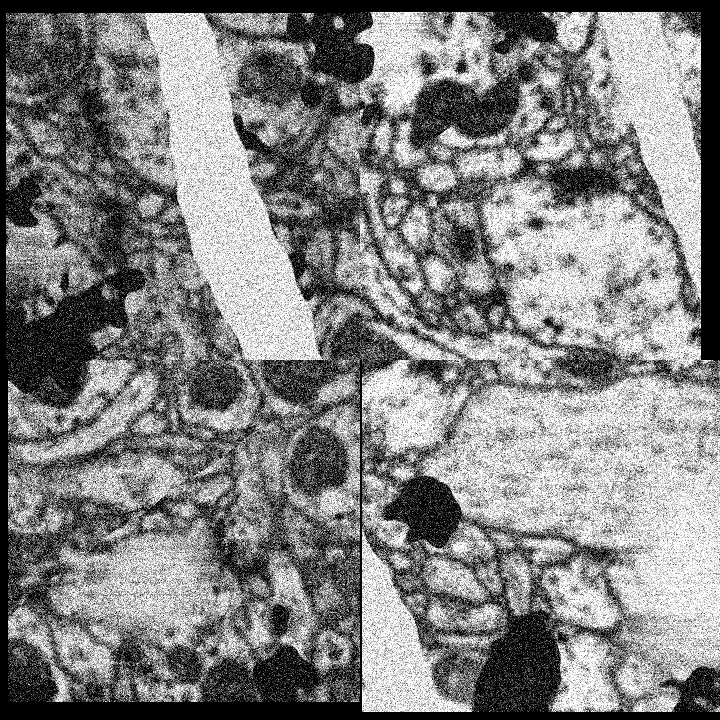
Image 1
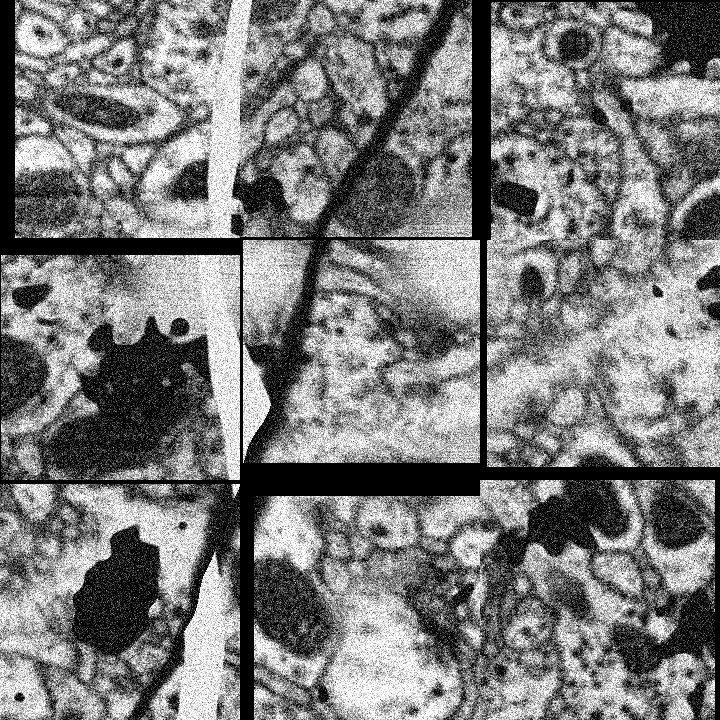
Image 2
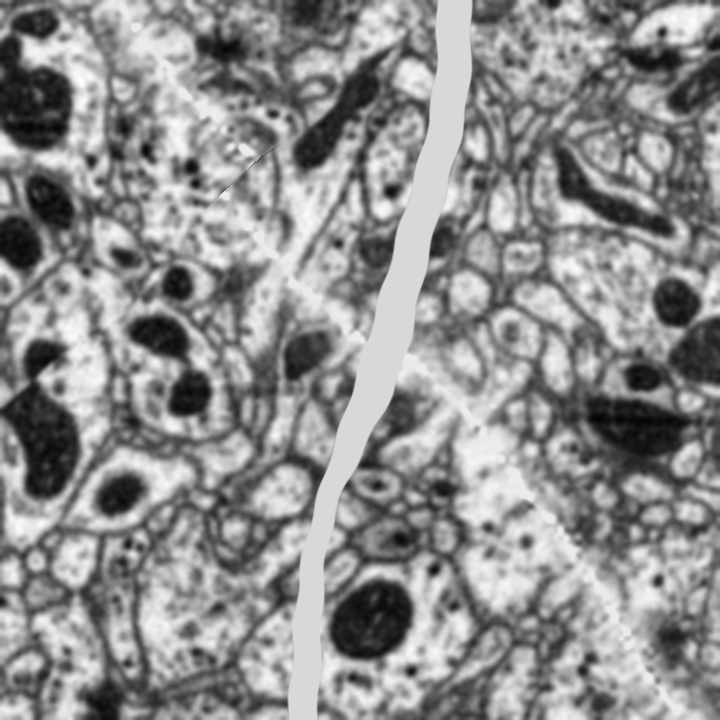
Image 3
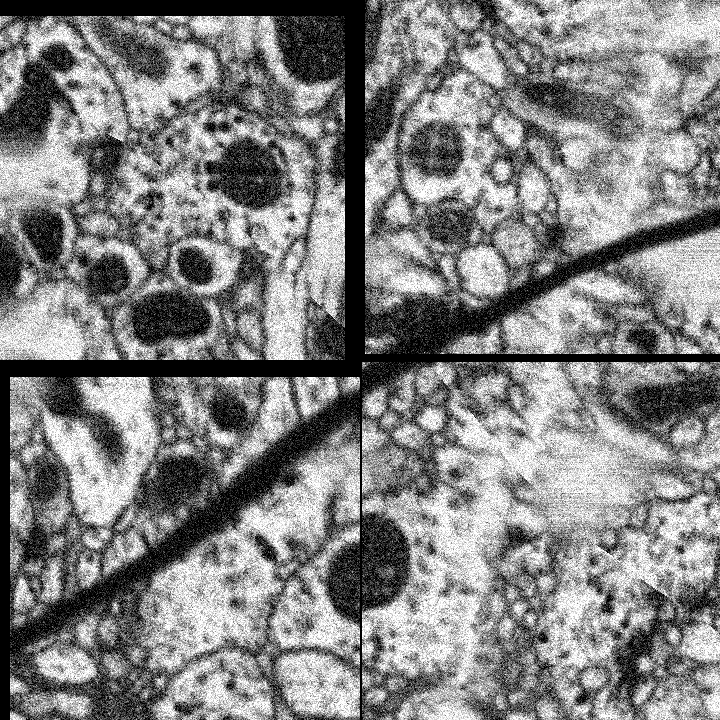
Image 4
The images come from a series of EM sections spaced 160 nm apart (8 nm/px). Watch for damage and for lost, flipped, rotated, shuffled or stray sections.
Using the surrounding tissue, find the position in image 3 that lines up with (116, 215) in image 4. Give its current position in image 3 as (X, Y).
(134, 189)

